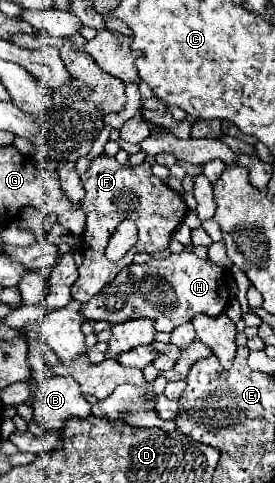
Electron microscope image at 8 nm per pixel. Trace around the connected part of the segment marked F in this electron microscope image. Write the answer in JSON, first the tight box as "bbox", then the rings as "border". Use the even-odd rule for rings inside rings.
{"bbox":[72,156,186,302],"border":[[[98,156],[90,162],[88,170],[82,174],[82,186],[86,196],[82,200],[82,210],[86,214],[86,230],[82,236],[82,254],[84,262],[78,268],[80,278],[72,286],[72,298],[78,302],[88,302],[94,294],[98,294],[106,284],[110,284],[116,274],[132,264],[132,256],[138,252],[162,252],[168,248],[168,242],[176,230],[176,226],[186,216],[184,200],[168,188],[160,178],[152,174],[148,162],[140,166],[122,166],[112,156]],[[122,220],[132,220],[138,226],[138,242],[134,248],[118,262],[110,262],[104,256],[104,248],[114,232],[114,228]]]}

